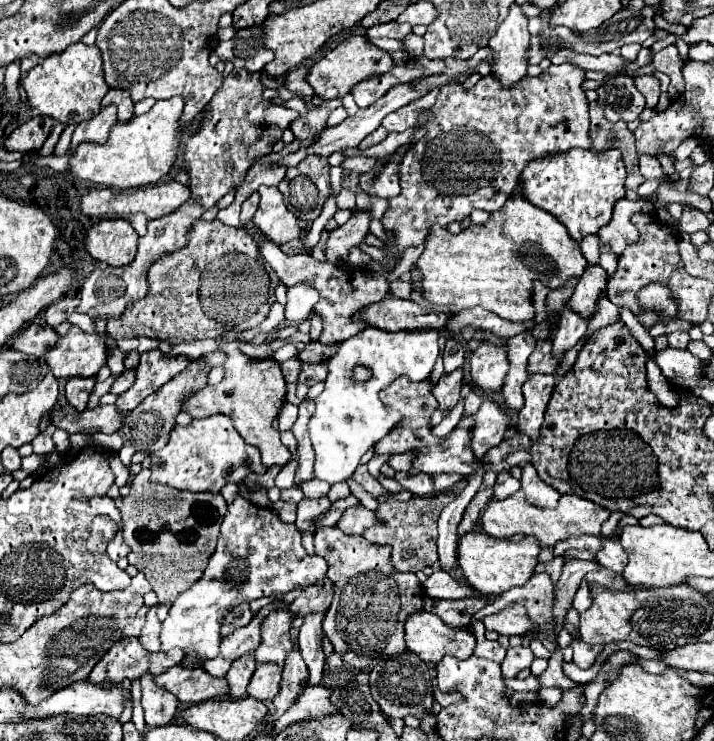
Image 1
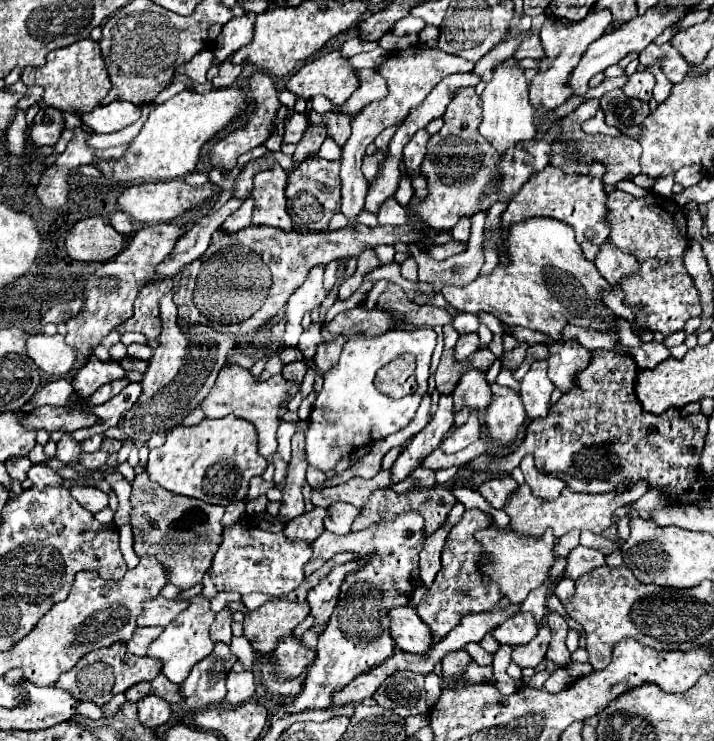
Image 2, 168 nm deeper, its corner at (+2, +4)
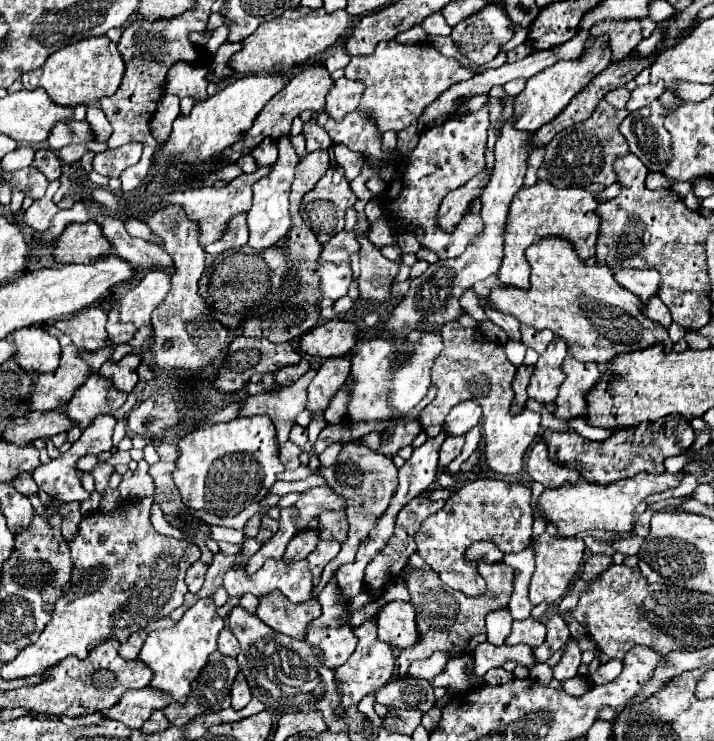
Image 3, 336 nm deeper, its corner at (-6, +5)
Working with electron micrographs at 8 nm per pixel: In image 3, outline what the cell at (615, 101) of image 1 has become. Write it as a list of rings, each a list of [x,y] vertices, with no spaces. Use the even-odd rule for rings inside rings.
[[[652,102],[650,106],[644,106],[644,110],[630,112],[620,124],[620,132],[626,138],[630,152],[638,156],[652,172],[662,172],[672,156],[670,134],[662,124],[666,112],[668,110],[658,102]]]

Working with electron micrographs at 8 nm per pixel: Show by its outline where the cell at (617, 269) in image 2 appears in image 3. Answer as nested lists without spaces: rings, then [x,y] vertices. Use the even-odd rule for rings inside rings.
[[[638,268],[616,270],[614,278],[620,286],[624,286],[626,290],[630,290],[638,298],[642,298],[642,302],[646,302],[652,294],[656,294],[658,284],[660,284],[660,274],[652,268],[646,268],[646,270],[638,270]]]

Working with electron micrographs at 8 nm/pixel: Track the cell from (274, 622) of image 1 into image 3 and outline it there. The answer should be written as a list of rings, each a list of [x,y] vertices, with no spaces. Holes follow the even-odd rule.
[[[274,590],[264,598],[260,598],[256,616],[272,630],[302,640],[306,626],[320,616],[320,602],[312,598],[308,602],[294,604],[288,598],[284,598],[284,594]]]

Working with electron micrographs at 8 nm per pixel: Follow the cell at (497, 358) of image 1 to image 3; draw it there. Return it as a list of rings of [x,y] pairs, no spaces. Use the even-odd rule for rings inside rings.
[[[468,400],[468,402],[460,402],[456,404],[450,414],[446,416],[446,434],[450,436],[462,436],[466,434],[472,426],[476,426],[480,422],[482,410],[480,404],[476,400]]]

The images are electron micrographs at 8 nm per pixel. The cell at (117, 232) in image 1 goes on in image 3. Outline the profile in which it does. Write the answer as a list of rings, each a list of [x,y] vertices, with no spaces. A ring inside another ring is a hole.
[[[84,222],[84,224],[70,224],[60,234],[54,258],[64,264],[88,264],[98,262],[100,258],[106,258],[108,254],[114,254],[112,242],[104,238],[100,224],[96,222]]]

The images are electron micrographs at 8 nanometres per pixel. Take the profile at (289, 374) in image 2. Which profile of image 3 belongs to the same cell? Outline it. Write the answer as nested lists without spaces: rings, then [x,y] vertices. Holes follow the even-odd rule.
[[[302,360],[300,364],[294,364],[294,366],[284,366],[282,370],[276,372],[276,382],[280,382],[282,386],[286,384],[292,384],[296,382],[302,374],[306,374],[310,370],[310,364],[306,360]]]

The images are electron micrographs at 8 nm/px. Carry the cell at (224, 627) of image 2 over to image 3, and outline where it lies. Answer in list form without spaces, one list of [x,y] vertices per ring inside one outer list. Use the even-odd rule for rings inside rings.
[[[224,626],[224,630],[220,632],[220,638],[218,638],[218,650],[222,654],[228,654],[228,656],[238,656],[240,654],[240,644],[236,642],[236,638],[232,636],[232,632],[228,630],[228,626]]]

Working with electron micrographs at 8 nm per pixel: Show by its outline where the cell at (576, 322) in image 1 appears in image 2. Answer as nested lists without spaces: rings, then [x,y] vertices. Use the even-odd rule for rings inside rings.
[[[576,339],[564,341],[564,343],[552,343],[548,345],[550,357],[548,357],[548,377],[562,393],[568,393],[574,387],[576,373],[584,371],[588,367],[592,353],[590,349],[582,347]]]

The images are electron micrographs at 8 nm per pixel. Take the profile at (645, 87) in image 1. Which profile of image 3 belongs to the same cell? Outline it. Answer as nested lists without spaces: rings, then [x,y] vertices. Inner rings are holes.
[[[656,84],[636,86],[636,88],[632,90],[632,96],[630,96],[628,104],[626,104],[626,110],[628,110],[628,112],[640,110],[640,108],[648,106],[652,100],[656,100],[662,92],[664,92],[664,86],[656,86]]]

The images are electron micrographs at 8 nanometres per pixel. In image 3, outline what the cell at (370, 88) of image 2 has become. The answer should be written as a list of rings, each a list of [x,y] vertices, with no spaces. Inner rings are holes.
[[[338,78],[334,88],[326,96],[324,110],[330,118],[340,120],[344,114],[350,114],[360,104],[360,94],[364,94],[364,82],[350,80],[350,78]]]

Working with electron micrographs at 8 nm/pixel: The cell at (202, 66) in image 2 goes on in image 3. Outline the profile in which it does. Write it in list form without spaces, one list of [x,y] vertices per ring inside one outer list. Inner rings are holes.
[[[176,62],[172,66],[172,70],[168,72],[168,84],[166,84],[166,92],[176,94],[178,98],[184,96],[192,96],[196,100],[204,100],[206,98],[206,66],[200,64],[190,64],[190,62]]]

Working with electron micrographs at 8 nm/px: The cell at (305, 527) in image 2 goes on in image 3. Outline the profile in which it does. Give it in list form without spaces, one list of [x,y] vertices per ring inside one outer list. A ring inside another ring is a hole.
[[[306,528],[300,534],[296,534],[284,554],[284,560],[302,560],[306,558],[318,544],[318,528]]]

